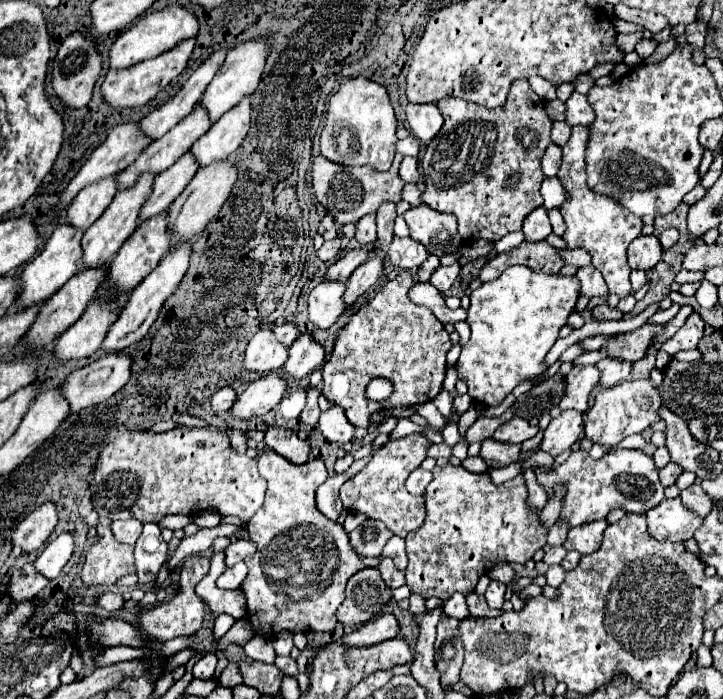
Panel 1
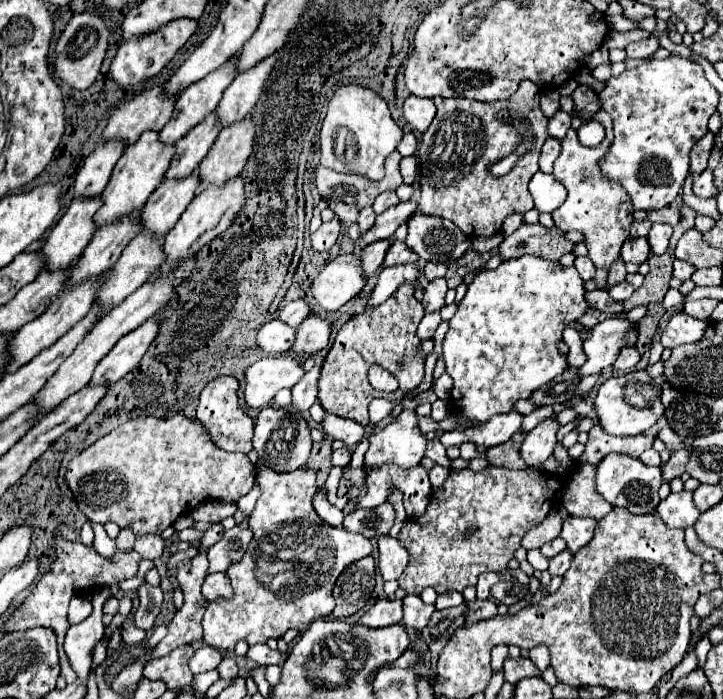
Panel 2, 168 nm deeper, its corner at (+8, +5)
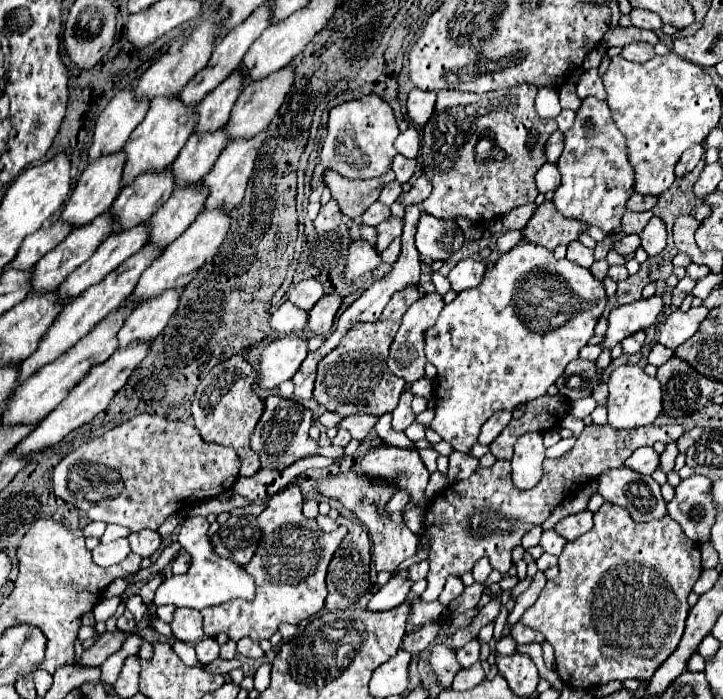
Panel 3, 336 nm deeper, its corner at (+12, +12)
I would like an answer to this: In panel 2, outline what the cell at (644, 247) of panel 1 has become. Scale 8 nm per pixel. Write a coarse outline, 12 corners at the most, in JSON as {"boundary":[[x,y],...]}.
{"boundary":[[644,237],[626,239],[624,263],[644,263],[650,255]]}

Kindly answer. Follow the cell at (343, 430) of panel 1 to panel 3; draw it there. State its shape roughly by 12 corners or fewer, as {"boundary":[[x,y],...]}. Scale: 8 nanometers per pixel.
{"boundary":[[348,416],[336,428],[364,440],[374,428],[374,416]]}

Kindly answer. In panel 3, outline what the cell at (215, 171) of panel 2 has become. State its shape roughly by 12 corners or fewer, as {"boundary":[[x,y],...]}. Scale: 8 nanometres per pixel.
{"boundary":[[286,66],[240,92],[226,134],[250,140],[268,128],[294,82]]}

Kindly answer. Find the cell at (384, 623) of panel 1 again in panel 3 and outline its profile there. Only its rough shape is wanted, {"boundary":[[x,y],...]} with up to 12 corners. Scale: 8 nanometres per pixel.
{"boundary":[[406,572],[390,582],[368,602],[368,610],[384,612],[406,602],[412,582]]}

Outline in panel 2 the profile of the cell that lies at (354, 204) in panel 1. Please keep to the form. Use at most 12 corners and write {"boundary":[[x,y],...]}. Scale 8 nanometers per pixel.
{"boundary":[[400,153],[386,163],[386,175],[370,181],[316,169],[316,187],[344,223],[356,223],[360,209],[384,191],[402,185]]}

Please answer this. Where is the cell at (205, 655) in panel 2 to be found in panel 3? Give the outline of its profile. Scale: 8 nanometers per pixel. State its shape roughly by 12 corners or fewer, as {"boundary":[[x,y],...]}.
{"boundary":[[202,638],[194,648],[200,664],[210,664],[220,654],[214,638]]}

